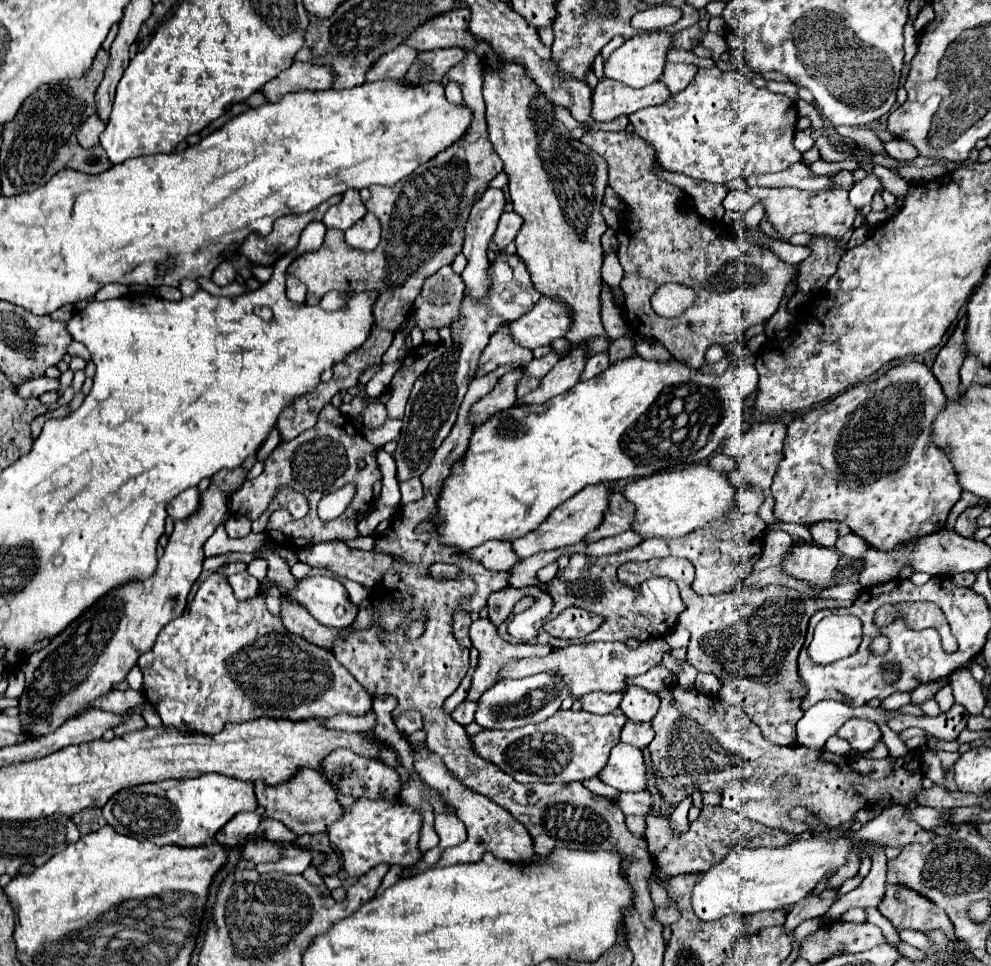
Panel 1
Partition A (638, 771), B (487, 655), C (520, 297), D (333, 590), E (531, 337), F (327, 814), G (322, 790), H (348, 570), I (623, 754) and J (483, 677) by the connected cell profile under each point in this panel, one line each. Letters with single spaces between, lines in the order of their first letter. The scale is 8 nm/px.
A I
B J
C
D
E
F G
H

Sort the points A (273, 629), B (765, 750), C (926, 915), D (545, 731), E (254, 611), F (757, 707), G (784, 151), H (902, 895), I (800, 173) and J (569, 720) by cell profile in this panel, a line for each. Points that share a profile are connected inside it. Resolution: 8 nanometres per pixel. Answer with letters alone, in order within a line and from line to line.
A E
B
C H
D J
F
G
I

